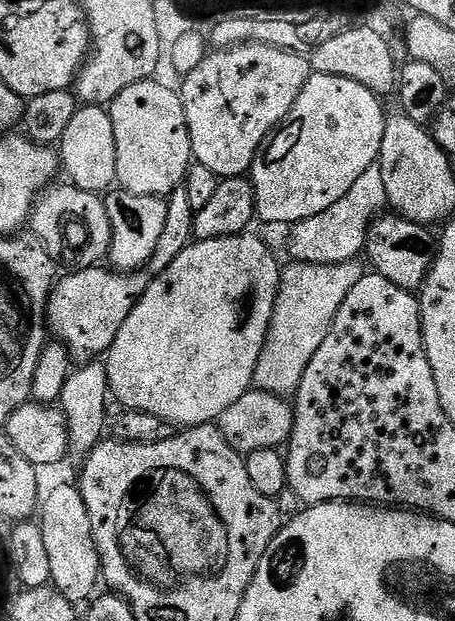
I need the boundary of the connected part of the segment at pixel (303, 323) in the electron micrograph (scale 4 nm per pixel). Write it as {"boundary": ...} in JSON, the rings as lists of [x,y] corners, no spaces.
{"boundary":[[[357,259],[335,265],[293,261],[280,272],[279,291],[271,313],[265,347],[254,371],[254,388],[286,397],[299,389],[305,368],[332,329],[333,319],[345,296],[365,276],[365,267],[363,269],[360,263]]]}

